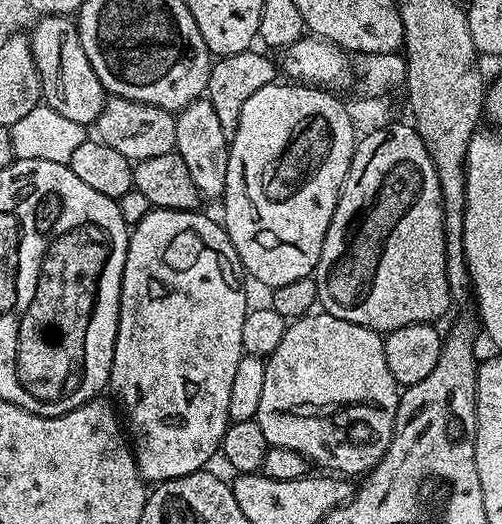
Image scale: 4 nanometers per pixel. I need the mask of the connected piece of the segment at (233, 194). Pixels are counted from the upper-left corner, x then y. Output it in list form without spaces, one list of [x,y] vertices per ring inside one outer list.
[[[274,83],[255,91],[247,103],[243,103],[243,111],[239,115],[239,127],[229,143],[229,162],[227,163],[227,183],[225,184],[225,217],[223,224],[225,234],[231,239],[231,243],[237,252],[237,260],[240,268],[246,274],[255,276],[262,283],[267,283],[273,290],[283,287],[283,283],[295,283],[295,279],[313,277],[319,255],[323,251],[323,239],[327,239],[327,227],[331,227],[331,215],[339,203],[339,195],[343,183],[347,179],[347,171],[351,167],[354,148],[359,140],[352,129],[350,116],[346,109],[346,102],[332,97],[333,93],[320,87],[310,87],[304,83]]]

